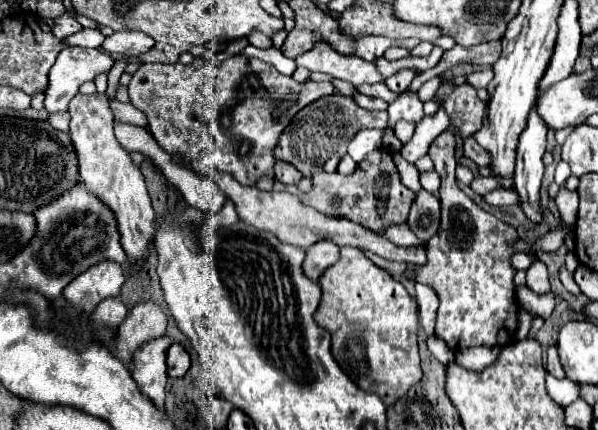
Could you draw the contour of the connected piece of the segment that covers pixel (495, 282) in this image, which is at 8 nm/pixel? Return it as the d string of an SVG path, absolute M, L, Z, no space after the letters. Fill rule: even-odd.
M444 131L442 135L438 135L428 149L428 155L434 161L434 167L442 177L442 187L440 187L442 217L440 217L440 229L436 237L432 237L426 243L428 261L418 267L416 281L436 291L440 299L436 335L442 337L452 351L462 351L462 349L476 347L476 345L502 347L502 345L516 341L516 329L518 329L518 301L516 301L516 285L514 285L516 269L510 263L512 255L516 253L514 245L518 243L518 233L512 225L484 211L480 205L476 205L470 197L466 197L460 191L460 187L456 185L456 177L454 177L454 169L456 169L454 149L456 149L456 137L452 131Z

